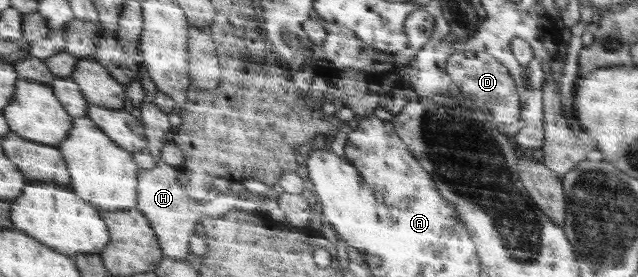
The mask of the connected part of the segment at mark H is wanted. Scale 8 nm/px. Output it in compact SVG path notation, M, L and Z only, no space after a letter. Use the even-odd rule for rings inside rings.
M159 160L153 169L137 172L139 195L135 208L139 209L149 220L153 220L153 228L157 228L157 236L161 236L161 248L165 248L164 256L175 260L185 260L189 254L189 238L195 234L195 226L207 218L217 218L233 209L239 196L213 196L205 202L197 202L185 194L185 188L177 182L179 172Z

